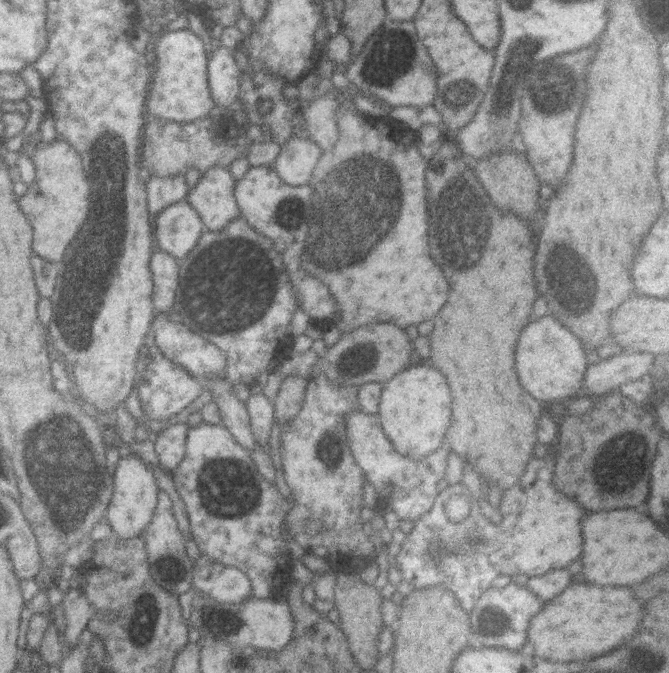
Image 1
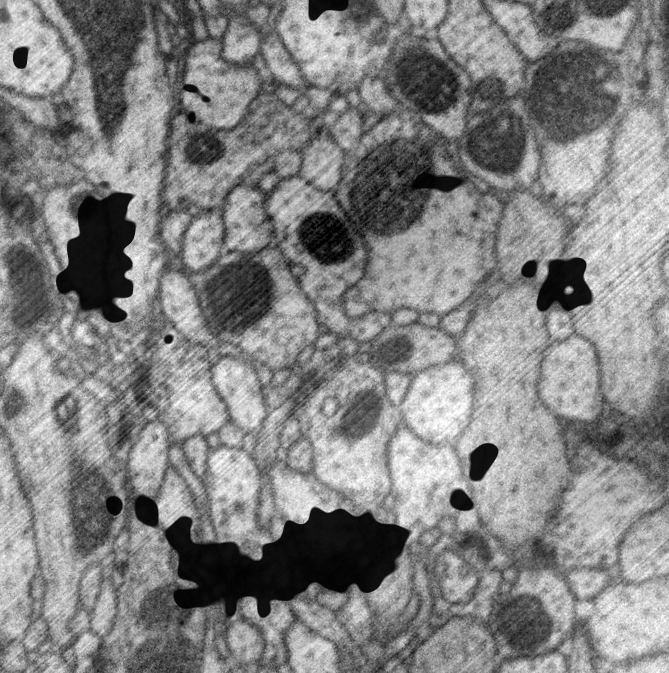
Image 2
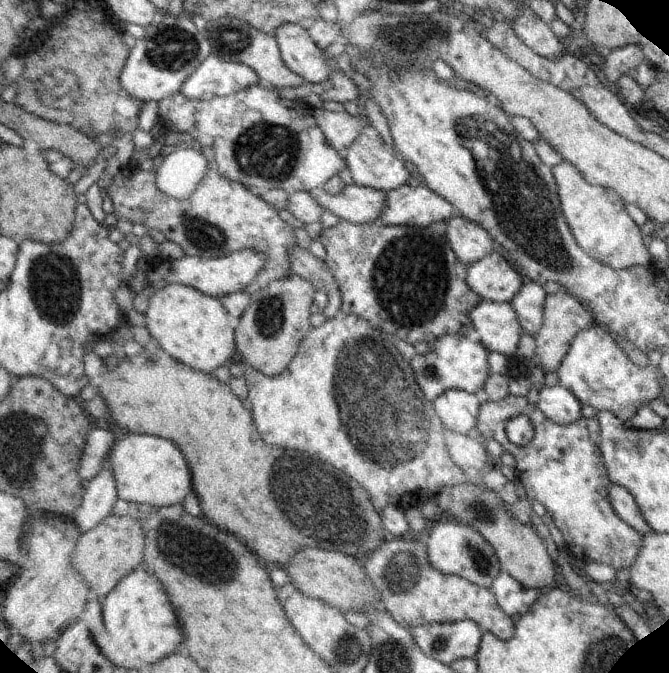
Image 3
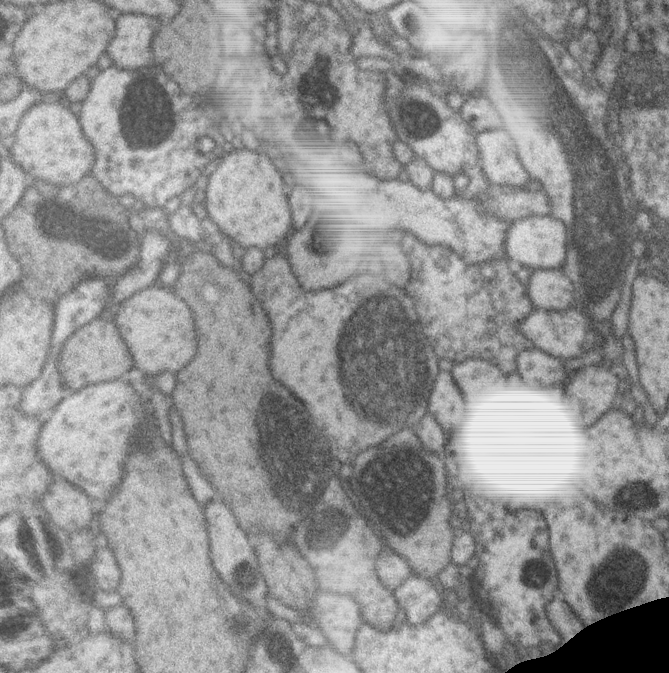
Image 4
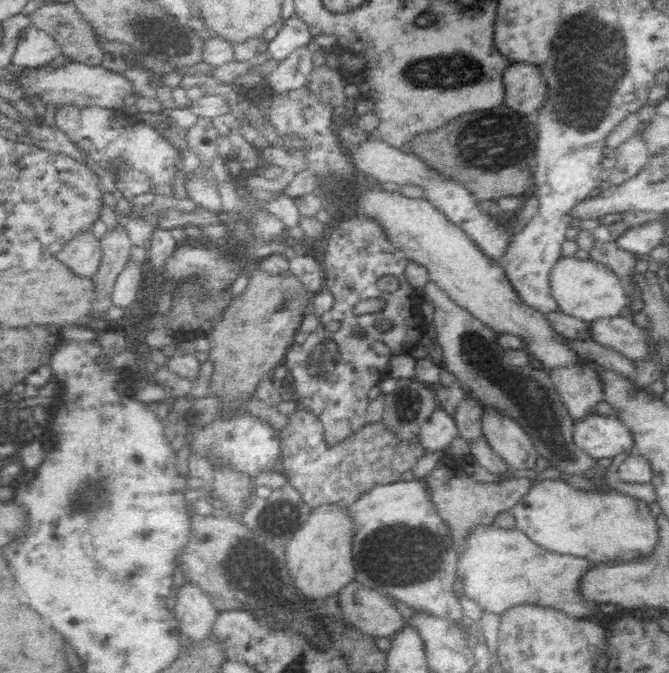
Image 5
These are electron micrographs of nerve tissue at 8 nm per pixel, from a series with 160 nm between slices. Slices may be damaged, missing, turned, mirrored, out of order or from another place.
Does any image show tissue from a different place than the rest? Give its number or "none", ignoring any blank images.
5

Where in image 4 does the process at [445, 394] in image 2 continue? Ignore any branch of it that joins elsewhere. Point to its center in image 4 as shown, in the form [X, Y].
[245, 197]

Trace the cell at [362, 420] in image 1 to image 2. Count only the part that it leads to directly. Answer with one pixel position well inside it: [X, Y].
[428, 483]

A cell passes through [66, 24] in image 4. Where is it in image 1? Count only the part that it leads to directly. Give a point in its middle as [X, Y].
[583, 623]

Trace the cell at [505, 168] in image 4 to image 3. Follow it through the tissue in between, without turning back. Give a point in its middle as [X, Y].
[371, 163]

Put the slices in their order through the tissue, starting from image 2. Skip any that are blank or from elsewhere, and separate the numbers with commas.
2, 1, 3, 4

